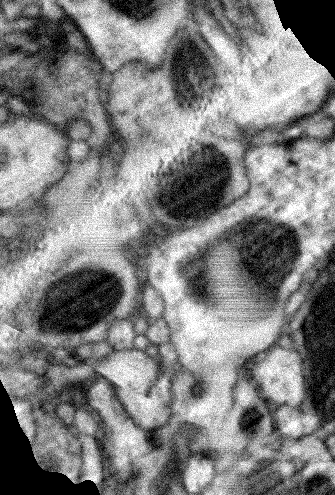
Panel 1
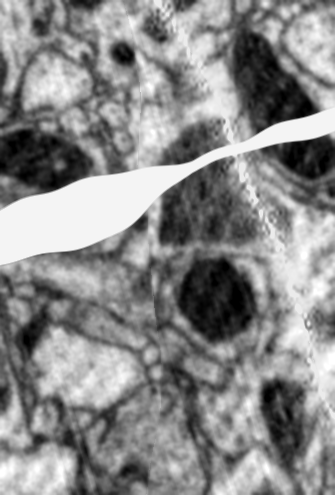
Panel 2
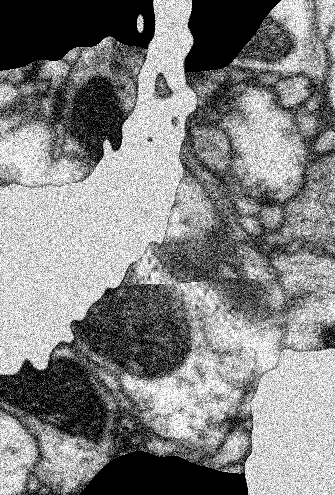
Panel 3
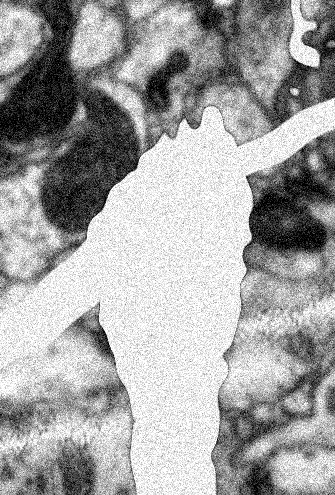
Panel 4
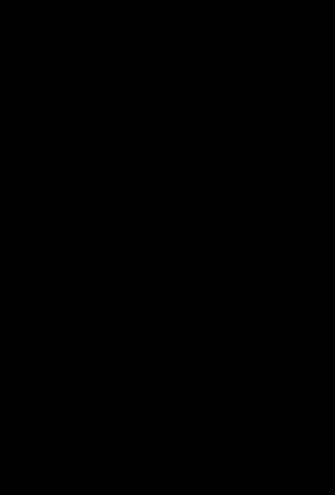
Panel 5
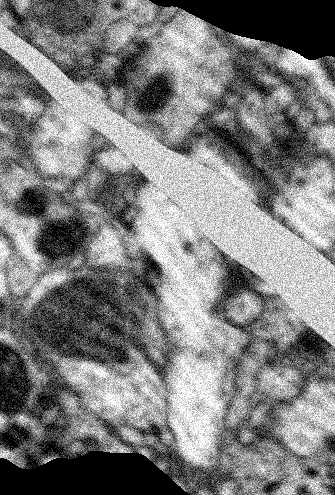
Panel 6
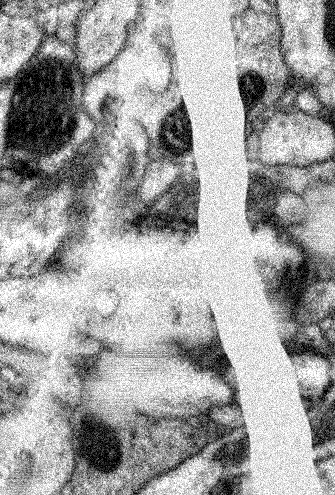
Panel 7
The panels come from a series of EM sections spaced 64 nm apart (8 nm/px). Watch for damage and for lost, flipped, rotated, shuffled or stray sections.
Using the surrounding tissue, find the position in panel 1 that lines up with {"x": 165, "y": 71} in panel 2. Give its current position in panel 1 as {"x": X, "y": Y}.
{"x": 239, "y": 387}

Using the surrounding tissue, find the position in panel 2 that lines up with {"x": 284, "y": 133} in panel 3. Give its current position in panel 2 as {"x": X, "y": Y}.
{"x": 85, "y": 393}

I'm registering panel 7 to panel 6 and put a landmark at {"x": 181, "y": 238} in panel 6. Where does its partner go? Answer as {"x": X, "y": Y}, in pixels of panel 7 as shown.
{"x": 175, "y": 289}

